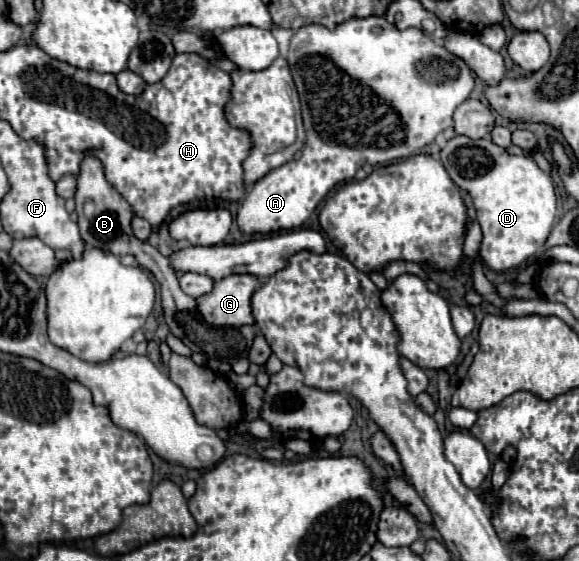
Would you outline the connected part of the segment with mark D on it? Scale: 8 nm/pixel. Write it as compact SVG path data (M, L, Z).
M453 136L447 142L447 146L441 150L441 162L447 174L451 176L451 180L461 190L467 190L473 198L473 204L477 208L477 222L483 230L479 258L483 260L485 266L489 266L491 270L509 270L509 268L519 266L533 254L539 254L545 248L545 240L555 220L557 196L555 196L551 176L545 174L529 154L511 156L505 152L505 148L493 144L489 138L473 140L467 136Z

